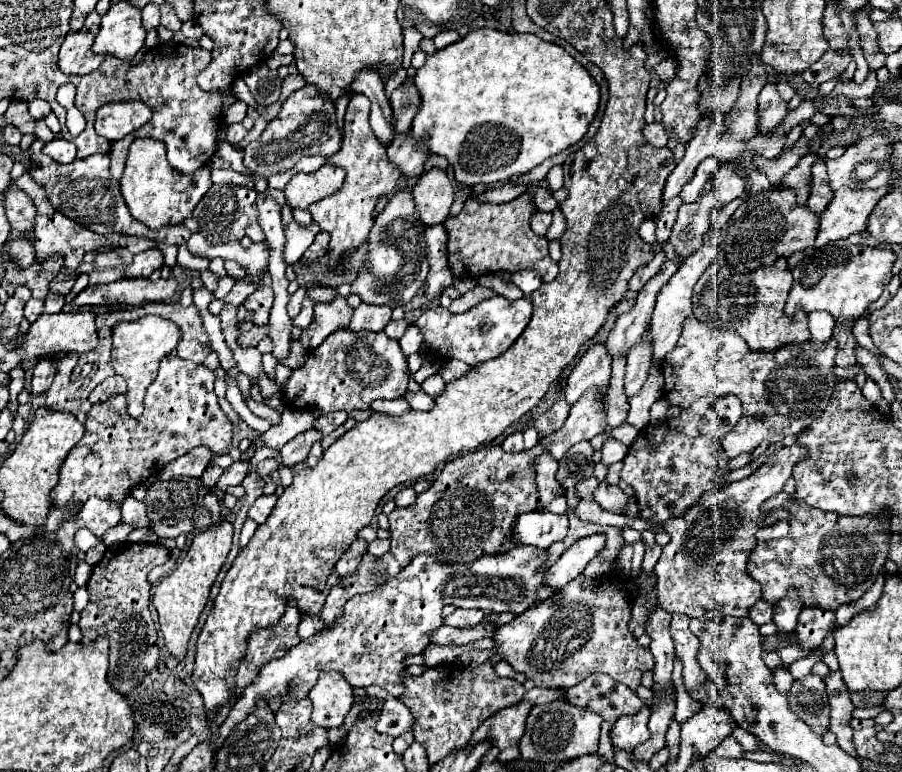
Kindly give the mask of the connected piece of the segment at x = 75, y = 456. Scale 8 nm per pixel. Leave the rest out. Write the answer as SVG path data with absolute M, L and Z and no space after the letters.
M169 355L165 357L165 361L161 361L159 375L149 385L147 405L139 419L129 417L127 399L121 399L121 397L111 397L107 403L93 405L91 411L87 413L83 439L69 451L67 459L61 465L59 483L51 493L53 505L65 507L69 503L85 503L93 495L121 503L137 483L145 481L151 473L161 471L161 467L165 467L169 461L189 453L199 445L209 447L215 455L225 453L231 443L231 421L227 419L227 415L221 411L217 403L213 381L215 381L215 375L205 365L197 365L197 363L179 359L175 355Z

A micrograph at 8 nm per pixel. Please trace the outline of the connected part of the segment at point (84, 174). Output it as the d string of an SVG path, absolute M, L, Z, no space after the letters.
M33 153L29 173L33 175L35 181L39 181L45 187L45 193L55 209L59 209L63 215L71 217L79 225L91 229L93 233L99 233L99 235L127 233L127 235L137 235L137 237L149 237L151 233L153 237L155 233L153 229L147 229L145 225L141 225L139 221L131 217L125 205L125 199L121 195L119 181L113 179L109 173L109 165L111 165L111 159L107 153L97 153L87 159L75 159L69 165L55 163L45 153Z

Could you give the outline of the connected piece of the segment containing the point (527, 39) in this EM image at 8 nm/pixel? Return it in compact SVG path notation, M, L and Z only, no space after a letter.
M475 29L475 31L467 33L461 41L433 53L431 57L427 57L425 65L417 71L415 85L421 91L421 107L419 107L417 117L413 119L413 127L411 127L413 135L417 135L417 137L429 135L429 141L427 141L429 153L437 153L437 155L447 157L447 161L453 165L457 181L463 181L467 185L483 183L487 187L517 179L517 177L529 173L531 169L535 169L537 165L541 165L545 159L549 159L549 157L569 149L571 145L579 143L585 137L587 127L589 127L589 123L593 121L593 117L595 117L595 113L599 109L599 97L601 97L599 95L599 85L589 75L589 71L583 65L579 65L563 47L559 47L555 43L547 43L547 41L539 39L537 35L503 33L503 31L495 31L495 29Z

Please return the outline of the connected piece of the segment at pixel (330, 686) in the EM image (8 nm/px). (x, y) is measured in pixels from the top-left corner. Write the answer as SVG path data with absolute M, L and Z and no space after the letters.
M337 671L321 673L317 685L311 689L313 703L311 721L325 729L343 725L345 715L353 705L353 687Z

